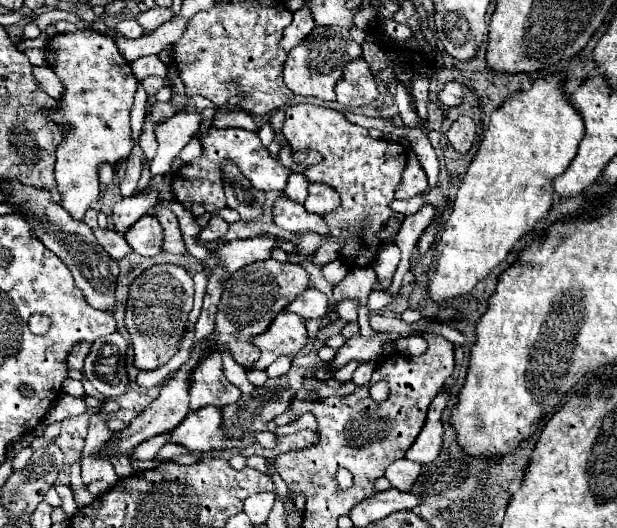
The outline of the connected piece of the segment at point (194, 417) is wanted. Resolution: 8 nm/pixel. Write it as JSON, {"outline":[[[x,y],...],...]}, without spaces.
{"outline":[[[208,406],[196,412],[188,412],[188,416],[172,432],[168,432],[168,440],[188,450],[208,452],[208,450],[220,450],[220,448],[224,450],[226,448],[246,448],[254,442],[254,436],[248,434],[240,442],[226,444],[224,434],[222,434],[220,408]]]}

